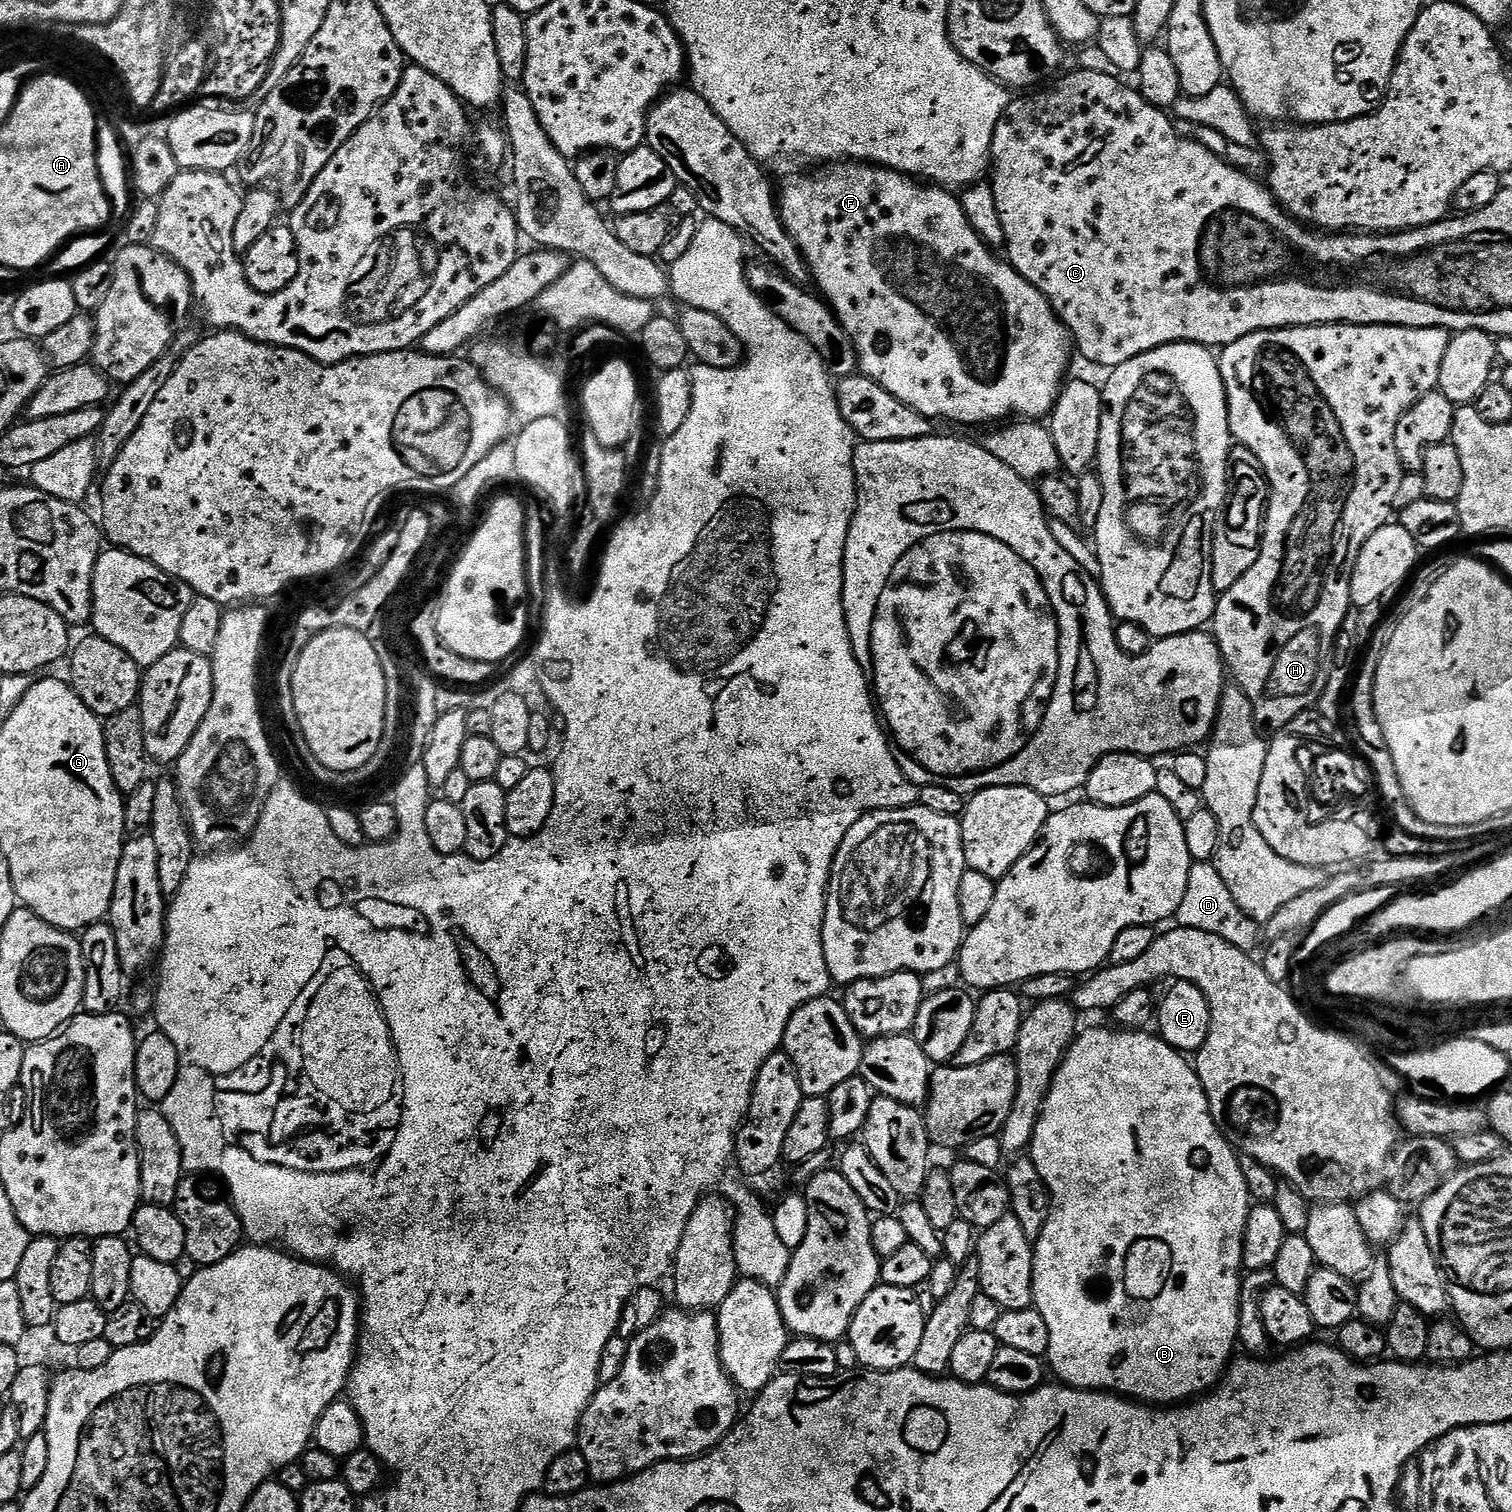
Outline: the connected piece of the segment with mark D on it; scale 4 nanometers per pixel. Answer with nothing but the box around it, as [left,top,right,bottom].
[1175,861,1260,954]

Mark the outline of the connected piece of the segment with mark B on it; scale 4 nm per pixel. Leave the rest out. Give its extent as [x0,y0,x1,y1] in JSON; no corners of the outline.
[1030,1027,1254,1406]

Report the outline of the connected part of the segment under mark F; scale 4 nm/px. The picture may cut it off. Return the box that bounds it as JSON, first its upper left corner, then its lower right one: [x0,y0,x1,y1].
[778,162,1074,424]

